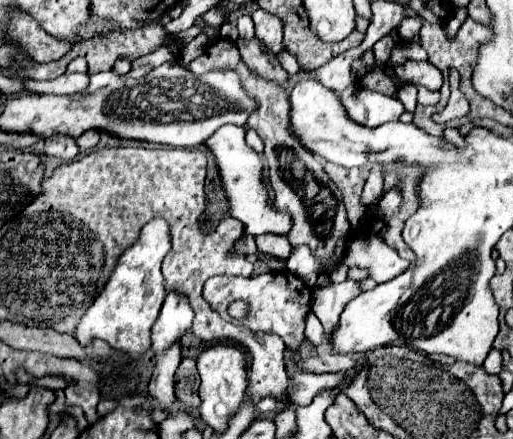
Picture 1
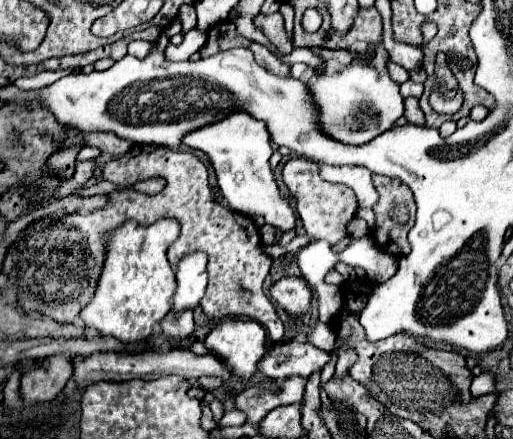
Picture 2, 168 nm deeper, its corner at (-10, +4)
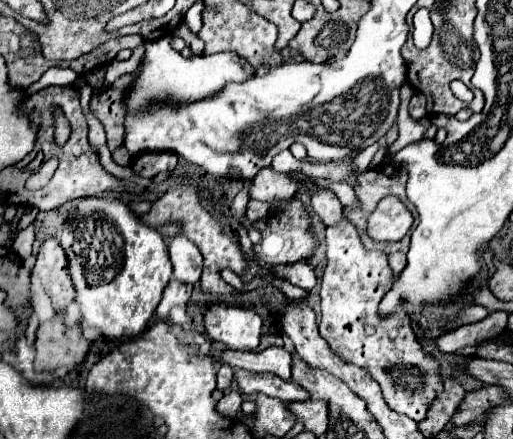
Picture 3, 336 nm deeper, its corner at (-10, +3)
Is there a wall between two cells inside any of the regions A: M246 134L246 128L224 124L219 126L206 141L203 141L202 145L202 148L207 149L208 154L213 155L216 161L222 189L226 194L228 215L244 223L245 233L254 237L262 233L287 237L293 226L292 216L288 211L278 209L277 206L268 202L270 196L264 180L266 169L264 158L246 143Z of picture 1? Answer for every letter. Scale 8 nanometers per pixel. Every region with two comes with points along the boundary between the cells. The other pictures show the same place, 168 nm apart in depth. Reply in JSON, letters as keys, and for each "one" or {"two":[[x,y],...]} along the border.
{"A":"one"}

